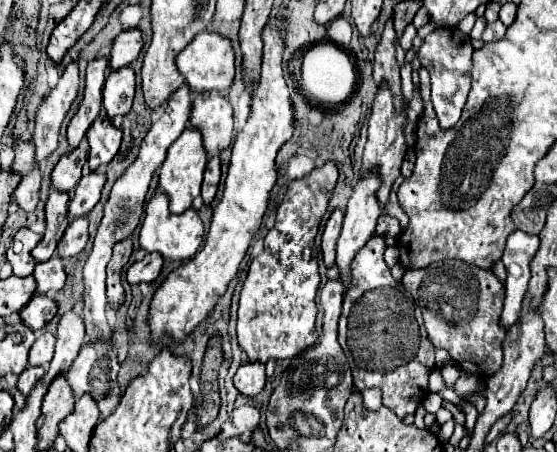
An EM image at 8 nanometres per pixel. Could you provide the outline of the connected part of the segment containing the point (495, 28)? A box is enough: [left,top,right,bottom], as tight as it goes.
[482,21,506,43]

